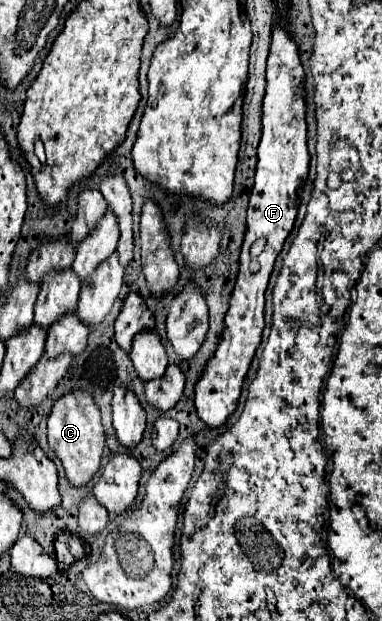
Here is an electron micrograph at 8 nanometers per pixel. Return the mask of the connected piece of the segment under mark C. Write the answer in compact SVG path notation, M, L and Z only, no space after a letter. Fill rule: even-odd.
M72 391L54 403L52 413L48 417L48 445L50 449L54 449L56 457L60 459L70 485L84 487L98 473L102 451L104 451L104 427L100 423L100 411L96 403L90 399L90 395L86 395L86 391Z

